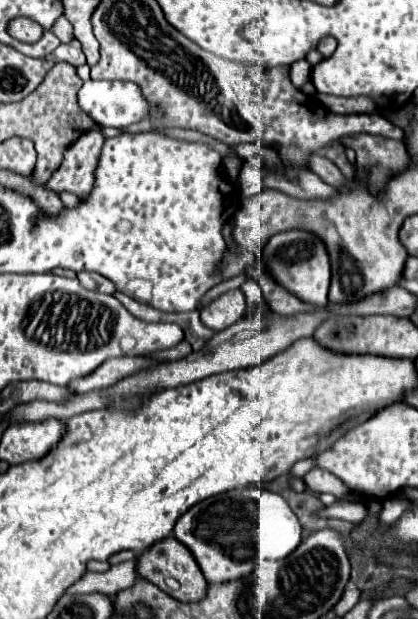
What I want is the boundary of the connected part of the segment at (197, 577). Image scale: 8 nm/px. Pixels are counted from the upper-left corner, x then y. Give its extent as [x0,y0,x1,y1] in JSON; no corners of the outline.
[137,536,207,602]

